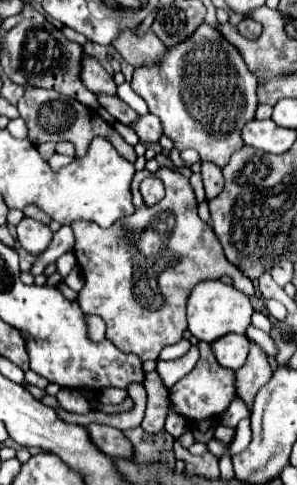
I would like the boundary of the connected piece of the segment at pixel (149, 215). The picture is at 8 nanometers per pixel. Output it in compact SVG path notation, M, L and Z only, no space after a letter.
M143 169L143 171L135 173L135 177L131 181L133 203L137 207L135 215L131 215L127 219L119 219L119 223L115 223L115 227L109 227L109 229L101 229L97 223L73 223L71 227L73 227L75 241L77 241L75 257L77 257L79 269L85 279L85 287L77 295L81 309L85 313L99 315L107 323L107 339L113 341L121 351L137 353L143 361L147 361L147 359L157 361L163 347L173 345L183 337L183 331L187 329L185 301L197 283L229 275L233 279L235 287L241 293L245 293L247 297L253 297L255 289L251 285L251 279L247 275L243 275L243 271L239 271L239 267L235 267L233 263L229 263L225 259L223 249L221 249L219 241L215 239L213 229L199 219L197 201L195 201L193 189L189 185L189 179L185 179L177 171L159 169L153 175L163 181L165 197L157 205L145 207L141 193L139 193L139 185L149 175L151 173L147 173Z

